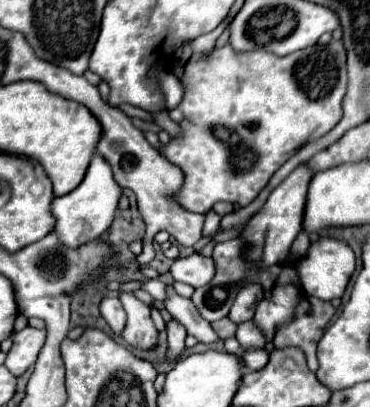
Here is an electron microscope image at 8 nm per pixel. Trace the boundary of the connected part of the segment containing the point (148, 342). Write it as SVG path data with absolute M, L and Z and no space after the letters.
M121 293L119 299L127 313L127 323L123 329L125 341L139 349L153 349L157 343L157 329L151 321L149 305L145 305L133 293Z

